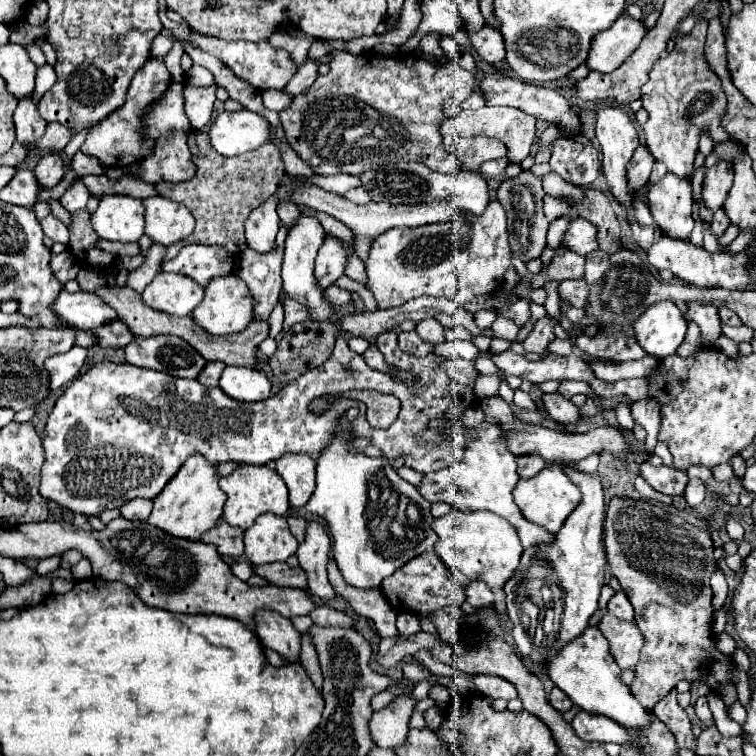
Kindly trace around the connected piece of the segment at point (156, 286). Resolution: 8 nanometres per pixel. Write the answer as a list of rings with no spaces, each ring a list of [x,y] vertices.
[[[158,272],[142,292],[142,298],[154,310],[186,316],[202,302],[204,288],[184,274]]]

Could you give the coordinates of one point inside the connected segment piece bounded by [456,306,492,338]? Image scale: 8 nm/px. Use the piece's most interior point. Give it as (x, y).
(463, 317)

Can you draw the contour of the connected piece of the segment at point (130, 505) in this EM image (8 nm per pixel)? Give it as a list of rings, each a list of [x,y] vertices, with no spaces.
[[[134,498],[134,502],[126,502],[124,506],[120,506],[122,516],[128,520],[148,520],[148,516],[152,514],[152,500],[148,498]]]

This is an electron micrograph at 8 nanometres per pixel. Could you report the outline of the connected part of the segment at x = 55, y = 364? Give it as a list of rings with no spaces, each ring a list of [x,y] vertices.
[[[74,346],[70,352],[50,356],[44,362],[50,378],[50,390],[58,390],[64,384],[72,382],[80,372],[80,368],[84,366],[84,358],[86,358],[86,348],[80,346]]]

